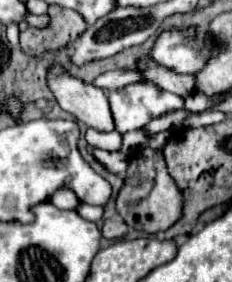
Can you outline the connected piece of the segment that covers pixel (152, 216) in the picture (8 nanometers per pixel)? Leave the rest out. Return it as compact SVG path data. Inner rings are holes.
M142 148L140 152L130 154L130 168L124 188L116 200L118 214L126 220L130 228L144 230L148 234L156 234L160 230L168 230L182 218L184 208L184 194L178 188L176 180L168 174L164 154L160 150Z

